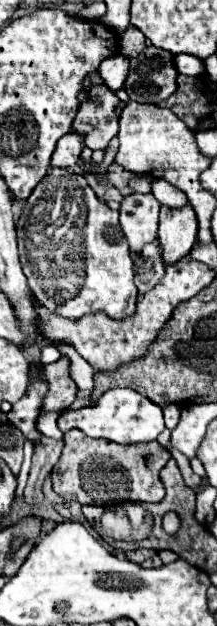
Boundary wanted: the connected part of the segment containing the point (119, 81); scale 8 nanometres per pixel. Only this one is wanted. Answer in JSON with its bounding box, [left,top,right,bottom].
[99,54,129,90]

